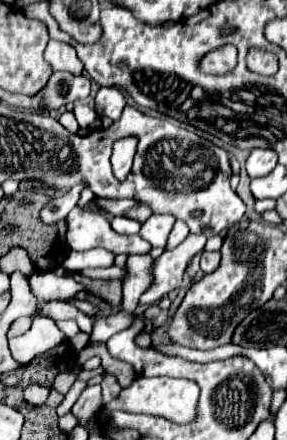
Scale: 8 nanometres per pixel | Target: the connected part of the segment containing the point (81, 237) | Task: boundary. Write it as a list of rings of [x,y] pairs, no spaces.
[[[75,208],[67,218],[67,244],[71,250],[83,252],[91,248],[107,248],[113,254],[147,254],[149,242],[141,236],[117,234],[101,210]]]

